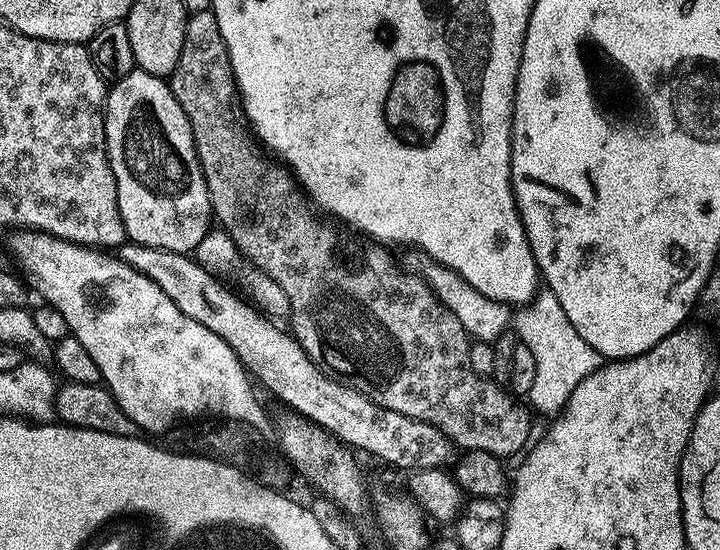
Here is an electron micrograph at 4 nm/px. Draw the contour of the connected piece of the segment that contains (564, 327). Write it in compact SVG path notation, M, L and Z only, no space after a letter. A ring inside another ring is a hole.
M547 290L539 291L530 304L515 313L514 331L519 336L519 343L530 346L530 354L534 354L534 362L538 365L534 386L530 386L526 397L527 403L547 418L555 418L567 407L578 384L602 367L602 357L586 338L582 338L582 334L578 334L578 330L574 330L558 298Z

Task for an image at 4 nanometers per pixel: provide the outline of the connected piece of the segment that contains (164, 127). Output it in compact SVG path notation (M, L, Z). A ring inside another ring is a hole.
M139 70L126 74L126 78L115 81L115 83L107 89L106 99L104 101L104 137L106 138L106 146L108 147L108 165L111 166L112 173L116 179L118 210L122 214L125 237L127 237L131 243L141 244L142 246L154 246L162 250L182 252L185 254L195 253L198 242L202 242L202 238L213 227L214 217L204 171L200 165L199 158L196 157L196 143L192 137L190 122L186 118L182 106L178 106L178 98L174 98L171 83L163 76L146 74Z

